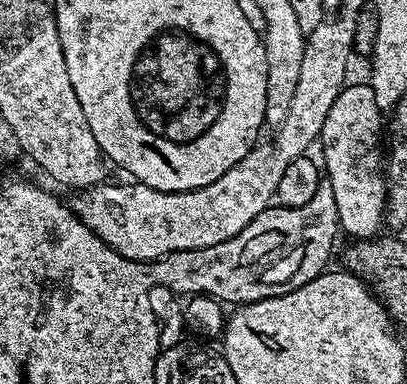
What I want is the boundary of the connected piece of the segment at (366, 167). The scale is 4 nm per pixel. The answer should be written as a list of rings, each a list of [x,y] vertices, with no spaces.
[[[348,83],[335,98],[323,122],[319,147],[323,150],[323,172],[331,182],[340,229],[355,240],[372,238],[384,221],[386,188],[383,165],[383,111],[375,101],[374,88],[370,83]]]

